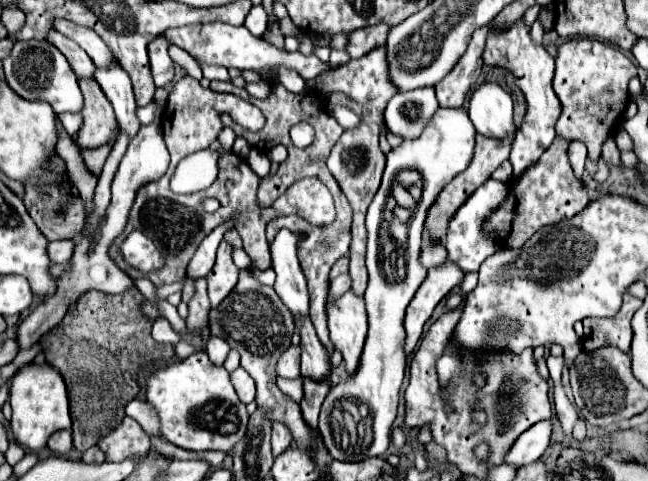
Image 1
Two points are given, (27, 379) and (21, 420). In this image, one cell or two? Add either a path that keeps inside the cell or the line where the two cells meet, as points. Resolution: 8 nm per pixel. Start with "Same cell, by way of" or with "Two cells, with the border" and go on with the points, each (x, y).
Same cell, by way of (23, 413)

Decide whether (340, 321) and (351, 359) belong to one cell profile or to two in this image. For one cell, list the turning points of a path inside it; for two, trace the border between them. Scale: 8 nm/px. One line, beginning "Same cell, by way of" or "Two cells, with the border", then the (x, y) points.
Same cell, by way of (349, 340)

